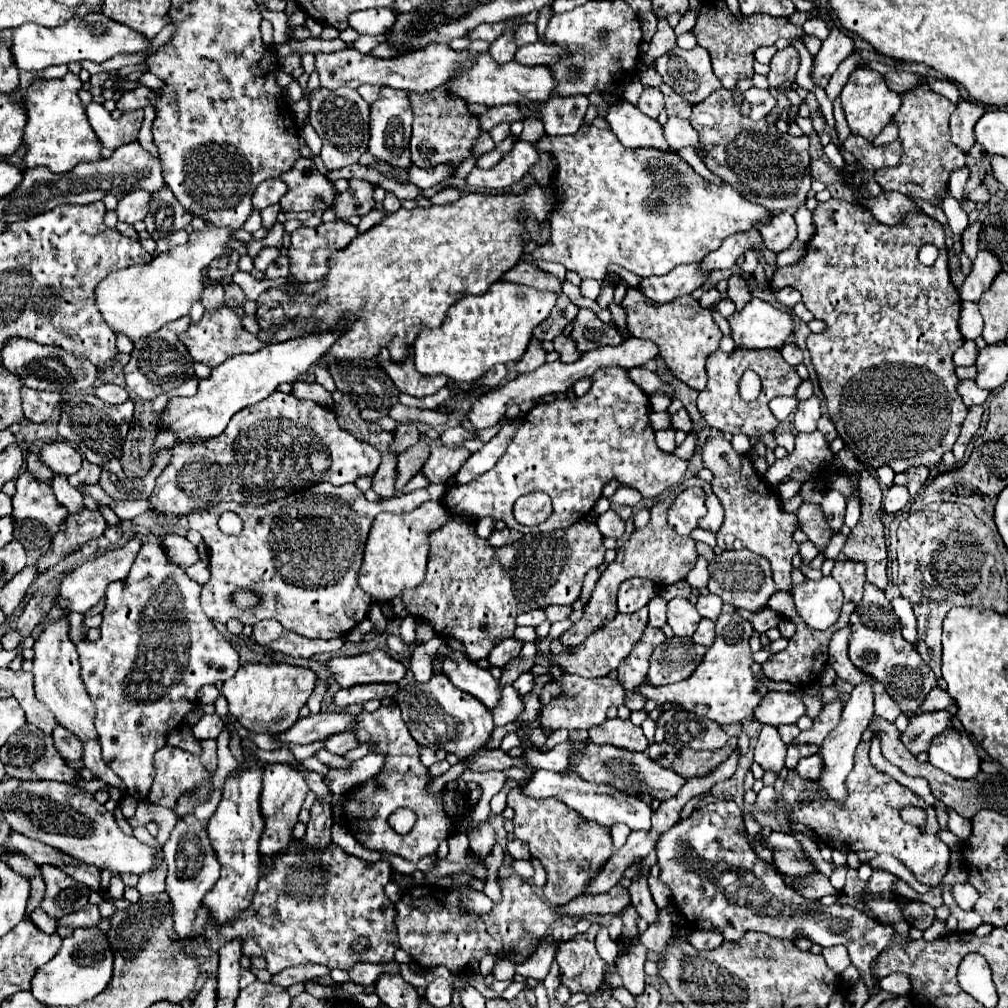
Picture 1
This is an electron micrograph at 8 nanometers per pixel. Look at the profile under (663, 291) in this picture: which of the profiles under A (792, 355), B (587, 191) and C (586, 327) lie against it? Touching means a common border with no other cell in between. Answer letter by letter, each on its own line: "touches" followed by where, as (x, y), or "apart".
A: apart
B: touches (670, 270)
C: apart

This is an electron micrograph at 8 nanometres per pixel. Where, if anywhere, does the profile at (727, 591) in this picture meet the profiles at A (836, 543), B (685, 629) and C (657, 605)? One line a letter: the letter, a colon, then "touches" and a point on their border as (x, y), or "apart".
A: apart
B: apart
C: apart

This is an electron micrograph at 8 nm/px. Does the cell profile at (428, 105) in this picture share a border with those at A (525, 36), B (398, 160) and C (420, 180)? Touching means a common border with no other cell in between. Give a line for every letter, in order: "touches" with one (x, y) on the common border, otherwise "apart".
A: apart
B: touches (411, 128)
C: touches (433, 165)

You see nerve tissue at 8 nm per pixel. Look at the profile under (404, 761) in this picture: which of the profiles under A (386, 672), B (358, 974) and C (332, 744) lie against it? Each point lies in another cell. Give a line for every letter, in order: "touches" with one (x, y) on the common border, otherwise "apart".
A: apart
B: apart
C: touches (355, 736)

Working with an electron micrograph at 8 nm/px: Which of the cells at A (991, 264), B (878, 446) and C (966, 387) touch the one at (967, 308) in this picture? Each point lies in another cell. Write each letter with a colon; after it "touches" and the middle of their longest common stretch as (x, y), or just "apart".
A: touches (969, 300)
B: touches (958, 321)
C: apart

